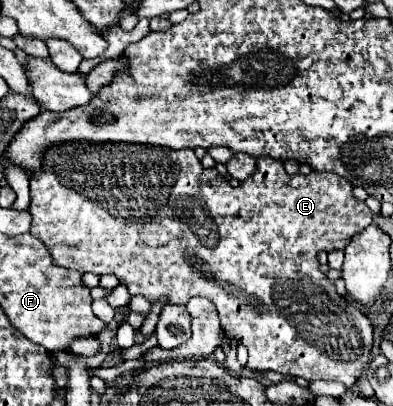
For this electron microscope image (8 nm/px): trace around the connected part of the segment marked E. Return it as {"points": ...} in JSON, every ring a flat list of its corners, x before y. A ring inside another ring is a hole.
{"points":[[72,143,72,145,58,145,46,153,42,171,30,173,30,195,32,205,28,211,32,213,32,229,30,233,48,245,52,259,58,267,76,269,76,271,90,271,96,275,112,273,118,277,120,285,124,285,132,297,144,297,152,305,166,299,168,305,186,305,192,297,206,297,210,299,220,317,220,327,224,335,236,343,242,343,248,349,248,367,254,371,272,369,284,375,298,375,308,381,324,379,324,381,340,381,348,389,358,381,364,365,368,363,368,355,372,349,372,323,370,319,354,305,348,303,346,297,336,293,334,283,320,271,318,251,334,251,344,249,348,241,366,229,372,223,372,213,364,201,358,201,352,195,352,185,334,173,318,173,312,171,310,175,288,175,284,163,269,156,258,157,258,169,248,181,242,181,238,187,230,187,230,183,216,171,204,169,196,159,192,149,172,151,168,147,154,147,154,145,130,145,130,143]]}

